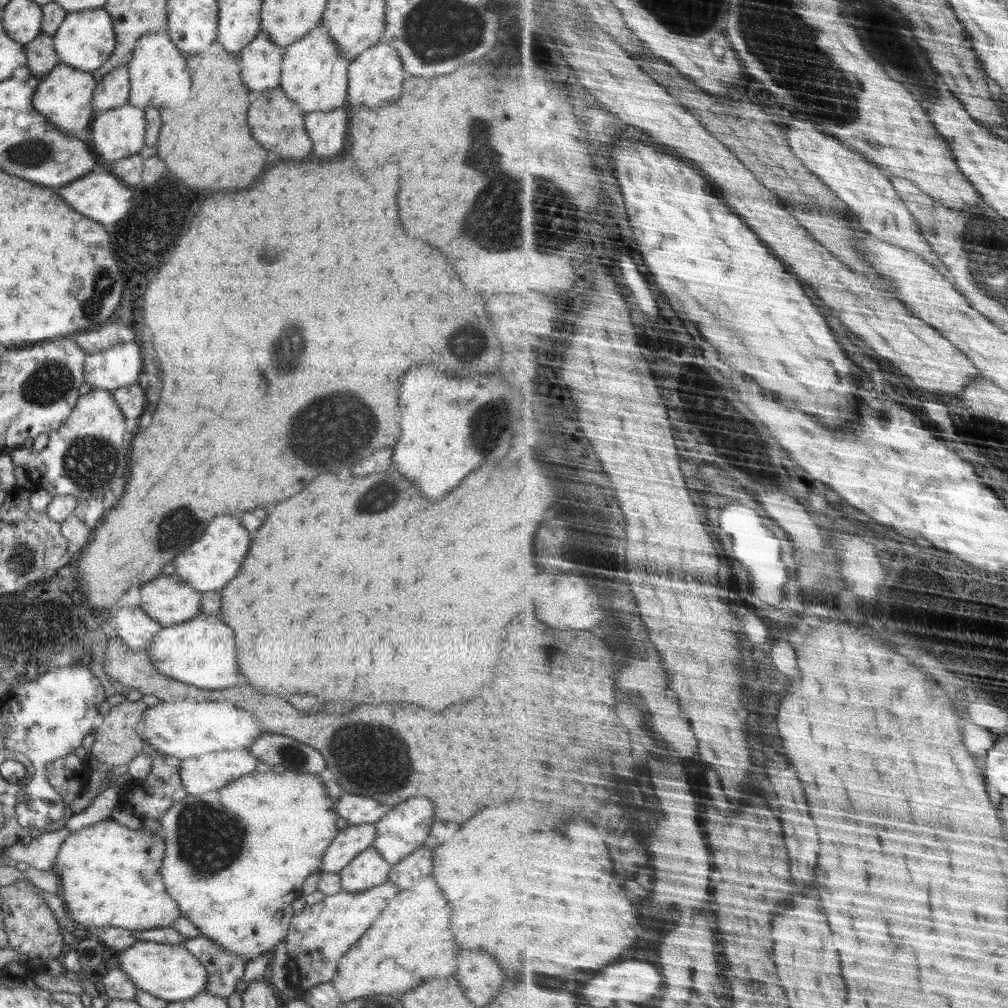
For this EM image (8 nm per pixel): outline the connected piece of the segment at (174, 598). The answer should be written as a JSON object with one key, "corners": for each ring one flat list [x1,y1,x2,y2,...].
{"corners":[[160,574,140,585,139,607,162,628,191,620,202,613,202,593,176,574]]}

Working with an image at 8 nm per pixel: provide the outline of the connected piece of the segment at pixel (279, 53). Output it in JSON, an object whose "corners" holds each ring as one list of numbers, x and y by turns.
{"corners":[[264,29,240,51,240,78,252,95,279,86,284,51]]}

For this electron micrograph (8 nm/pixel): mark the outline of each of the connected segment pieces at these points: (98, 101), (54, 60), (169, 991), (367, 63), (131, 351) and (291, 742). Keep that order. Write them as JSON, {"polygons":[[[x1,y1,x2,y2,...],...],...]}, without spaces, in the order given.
{"polygons":[[[120,63,96,84,92,96,92,108,94,112,98,112,125,105,129,100,129,92,128,64]],[[41,32,32,42,24,45,26,66,32,75,49,73,58,63,60,57,54,49,53,35]],[[136,941,118,953,118,967,134,981,136,988,168,1002,185,1001,206,992,208,971,184,945]],[[382,40,360,53,348,66,348,108,354,110,360,105,378,108,388,102,396,102,405,89,403,82,407,79,402,64,398,50]],[[128,341,112,348,87,353,84,362,84,382,94,389,113,391,138,382,145,357,142,346]],[[266,732,248,750,257,760,270,766,282,764,286,770,320,774,326,768,326,760,316,747,282,734]]]}

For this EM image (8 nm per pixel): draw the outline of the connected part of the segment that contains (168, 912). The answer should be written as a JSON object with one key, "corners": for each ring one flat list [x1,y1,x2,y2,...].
{"corners":[[113,818,71,832,55,860,59,894,70,917,86,930,121,927,138,932,172,927,181,916,160,874,165,848,164,837,144,827,132,830]]}

